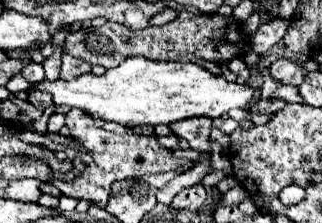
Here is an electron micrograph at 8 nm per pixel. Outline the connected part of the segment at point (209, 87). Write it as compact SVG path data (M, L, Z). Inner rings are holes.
M129 57L125 59L119 67L115 69L107 69L105 75L97 77L93 73L75 77L73 81L41 81L37 83L39 91L47 91L53 95L53 101L57 105L69 105L69 107L79 107L83 111L87 111L91 117L95 119L107 119L107 121L115 121L121 125L157 125L157 123L175 123L181 119L189 119L189 117L223 117L227 115L231 109L245 109L247 105L255 103L257 97L257 89L253 89L251 85L243 83L233 83L227 81L223 75L213 75L207 69L195 65L195 63L181 63L181 61L149 61L145 57Z

